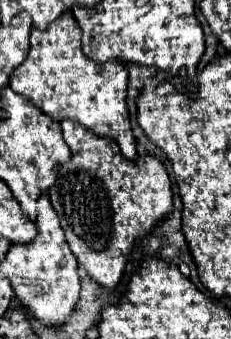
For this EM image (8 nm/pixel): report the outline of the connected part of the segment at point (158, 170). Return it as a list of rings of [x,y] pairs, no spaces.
[[[72,119],[62,121],[62,131],[64,131],[64,139],[72,151],[72,157],[68,163],[58,167],[56,183],[48,189],[48,195],[62,221],[66,241],[70,245],[72,253],[76,255],[78,263],[86,269],[86,273],[92,279],[96,279],[100,285],[112,289],[112,287],[116,287],[116,283],[120,281],[120,277],[124,273],[124,265],[128,261],[128,255],[134,247],[136,237],[142,237],[148,231],[152,231],[152,227],[156,227],[158,221],[162,221],[168,215],[168,211],[172,209],[170,177],[168,177],[164,163],[158,157],[146,153],[146,155],[138,155],[136,161],[130,161],[122,155],[118,143],[114,139],[100,137]]]

